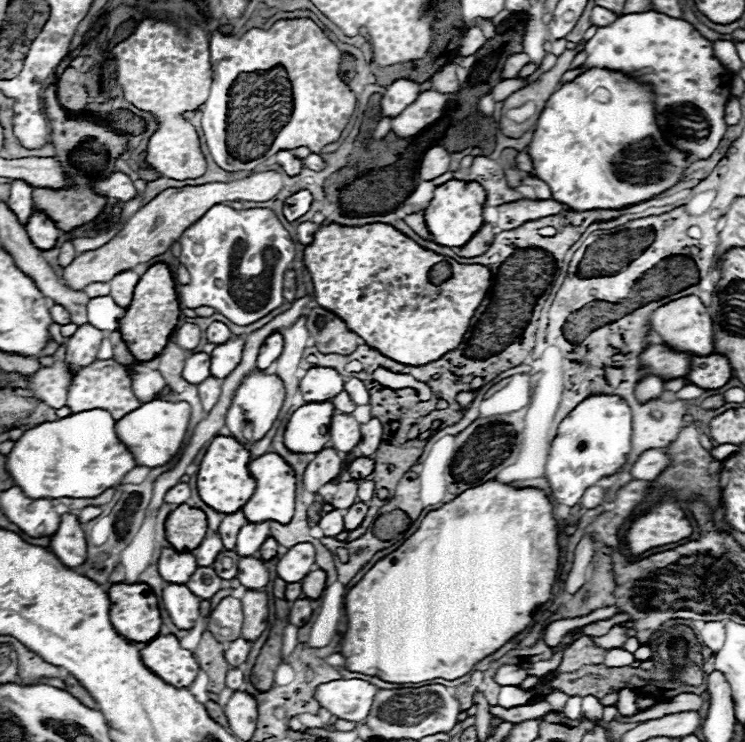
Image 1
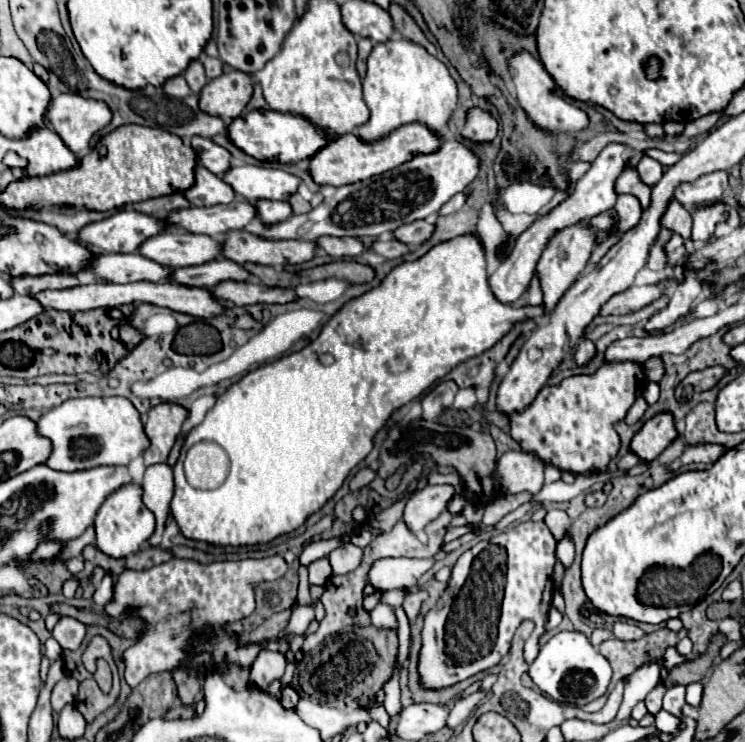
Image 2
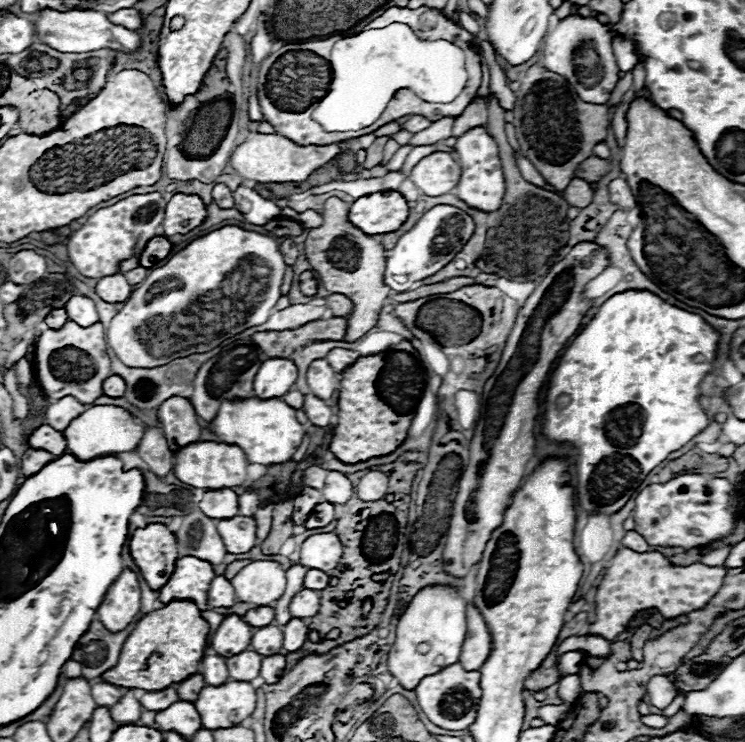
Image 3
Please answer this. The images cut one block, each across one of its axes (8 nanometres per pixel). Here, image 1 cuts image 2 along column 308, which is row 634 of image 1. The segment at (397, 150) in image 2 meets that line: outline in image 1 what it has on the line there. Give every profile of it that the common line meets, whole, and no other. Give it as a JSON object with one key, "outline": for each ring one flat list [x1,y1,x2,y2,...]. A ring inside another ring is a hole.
{"outline":[[174,634,156,636,140,650,140,656,156,676,176,688,190,686,200,668,194,654,184,650]]}

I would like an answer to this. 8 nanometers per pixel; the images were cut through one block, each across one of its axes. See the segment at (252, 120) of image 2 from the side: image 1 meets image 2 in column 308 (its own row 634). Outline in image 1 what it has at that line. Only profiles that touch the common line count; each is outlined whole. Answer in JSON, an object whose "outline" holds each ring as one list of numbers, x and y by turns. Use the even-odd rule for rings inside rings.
{"outline":[[116,582,108,590,110,622,130,642,150,642,160,634,162,618,156,594,148,584]]}

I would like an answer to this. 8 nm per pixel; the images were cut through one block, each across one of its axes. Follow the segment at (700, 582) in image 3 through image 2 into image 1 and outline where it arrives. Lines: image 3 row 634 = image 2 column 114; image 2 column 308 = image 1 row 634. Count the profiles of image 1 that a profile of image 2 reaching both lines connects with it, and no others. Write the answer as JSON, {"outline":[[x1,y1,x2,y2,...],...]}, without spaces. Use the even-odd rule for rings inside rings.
{"outline":[[614,626,608,634,600,637,589,636,589,639,600,648,620,648,626,642,626,638,628,638,626,630,628,628,624,628,624,626]]}

